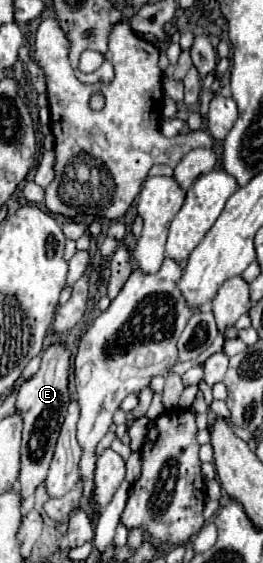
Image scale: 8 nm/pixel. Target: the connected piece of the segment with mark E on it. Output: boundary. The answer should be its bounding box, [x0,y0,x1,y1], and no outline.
[17,342,71,500]

